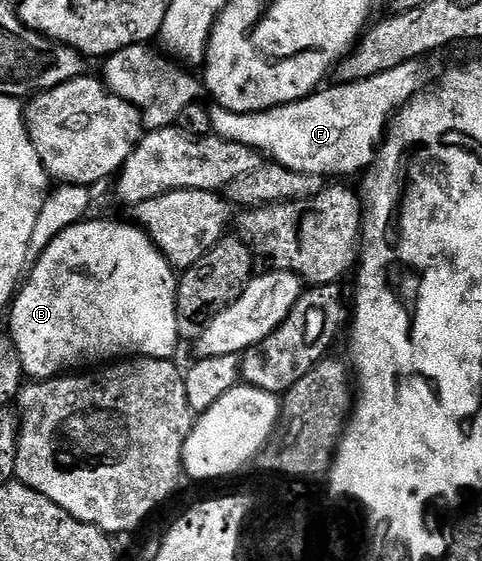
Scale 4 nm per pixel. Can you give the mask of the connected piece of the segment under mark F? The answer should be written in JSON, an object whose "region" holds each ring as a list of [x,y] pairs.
{"region":[[[419,60],[406,62],[369,80],[328,85],[308,98],[252,114],[212,105],[211,128],[214,137],[224,138],[233,144],[245,144],[293,172],[320,176],[358,175],[374,162],[377,144],[382,143],[399,107],[424,89],[423,64]]]}

